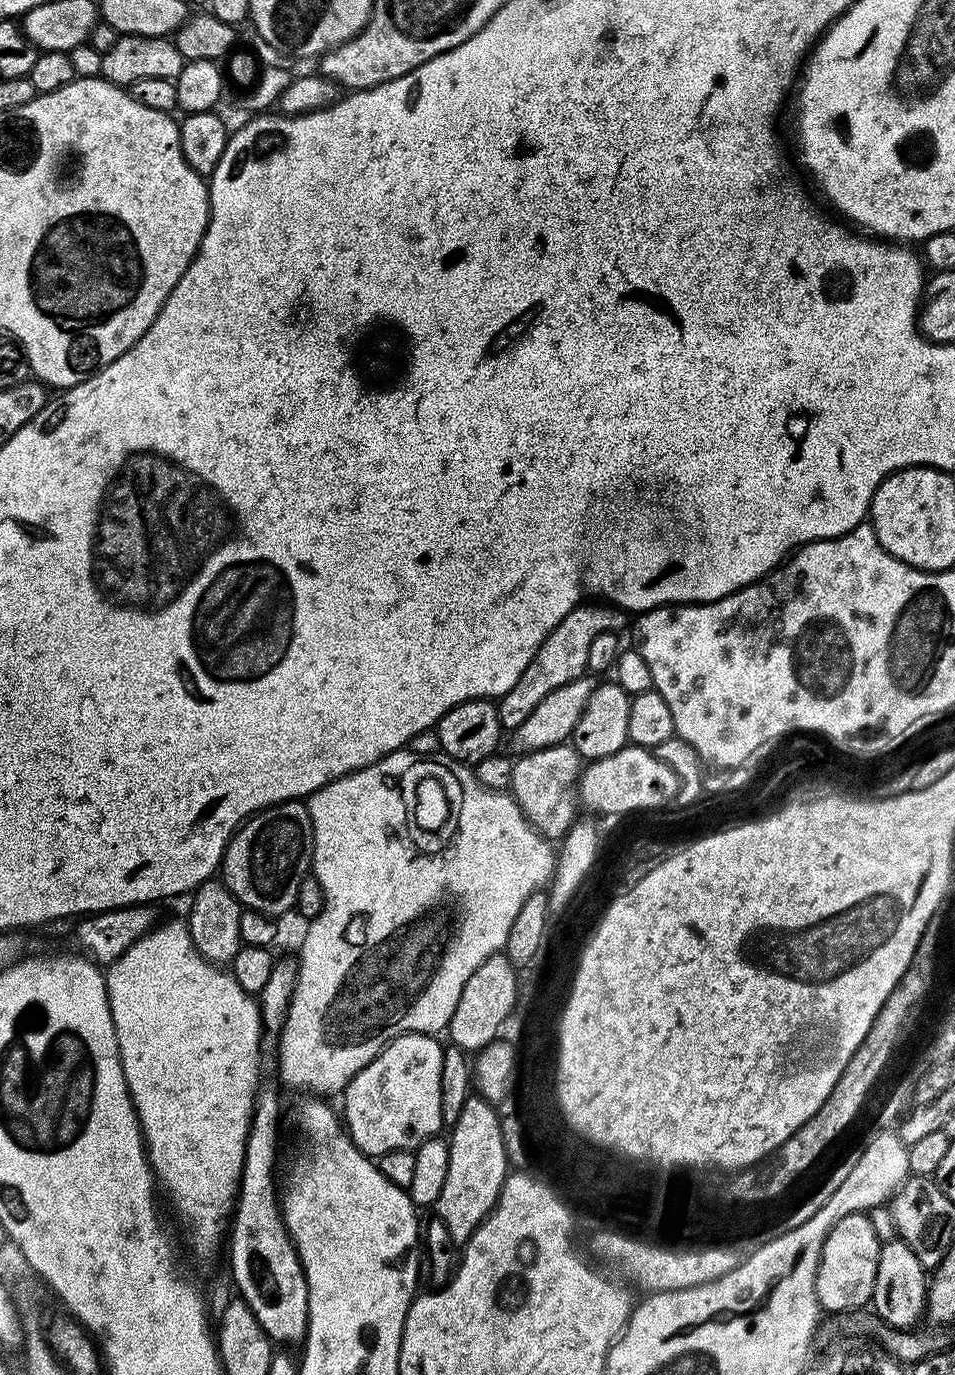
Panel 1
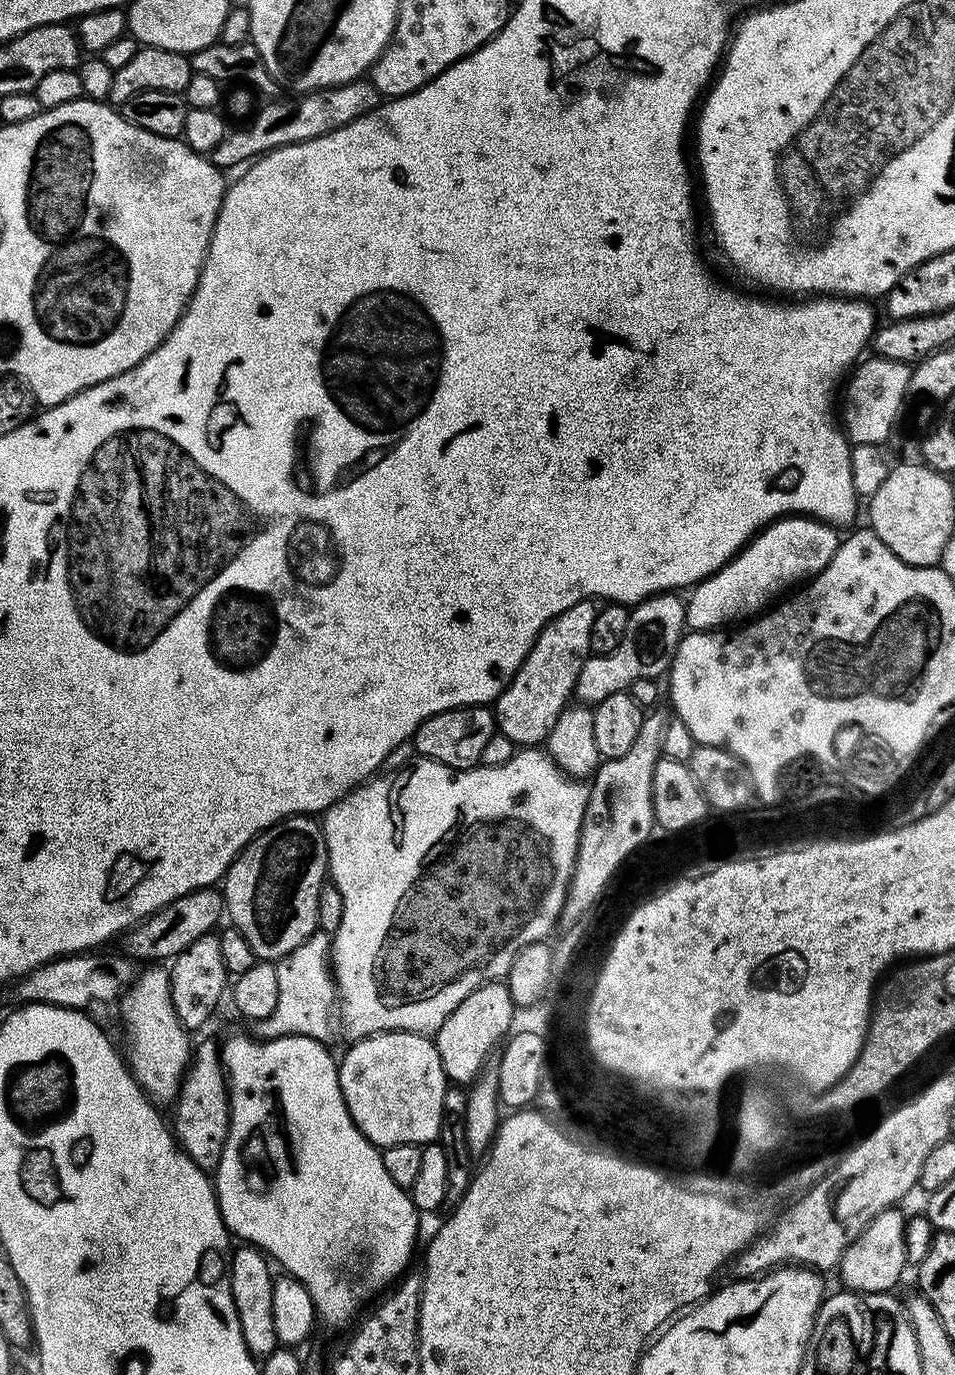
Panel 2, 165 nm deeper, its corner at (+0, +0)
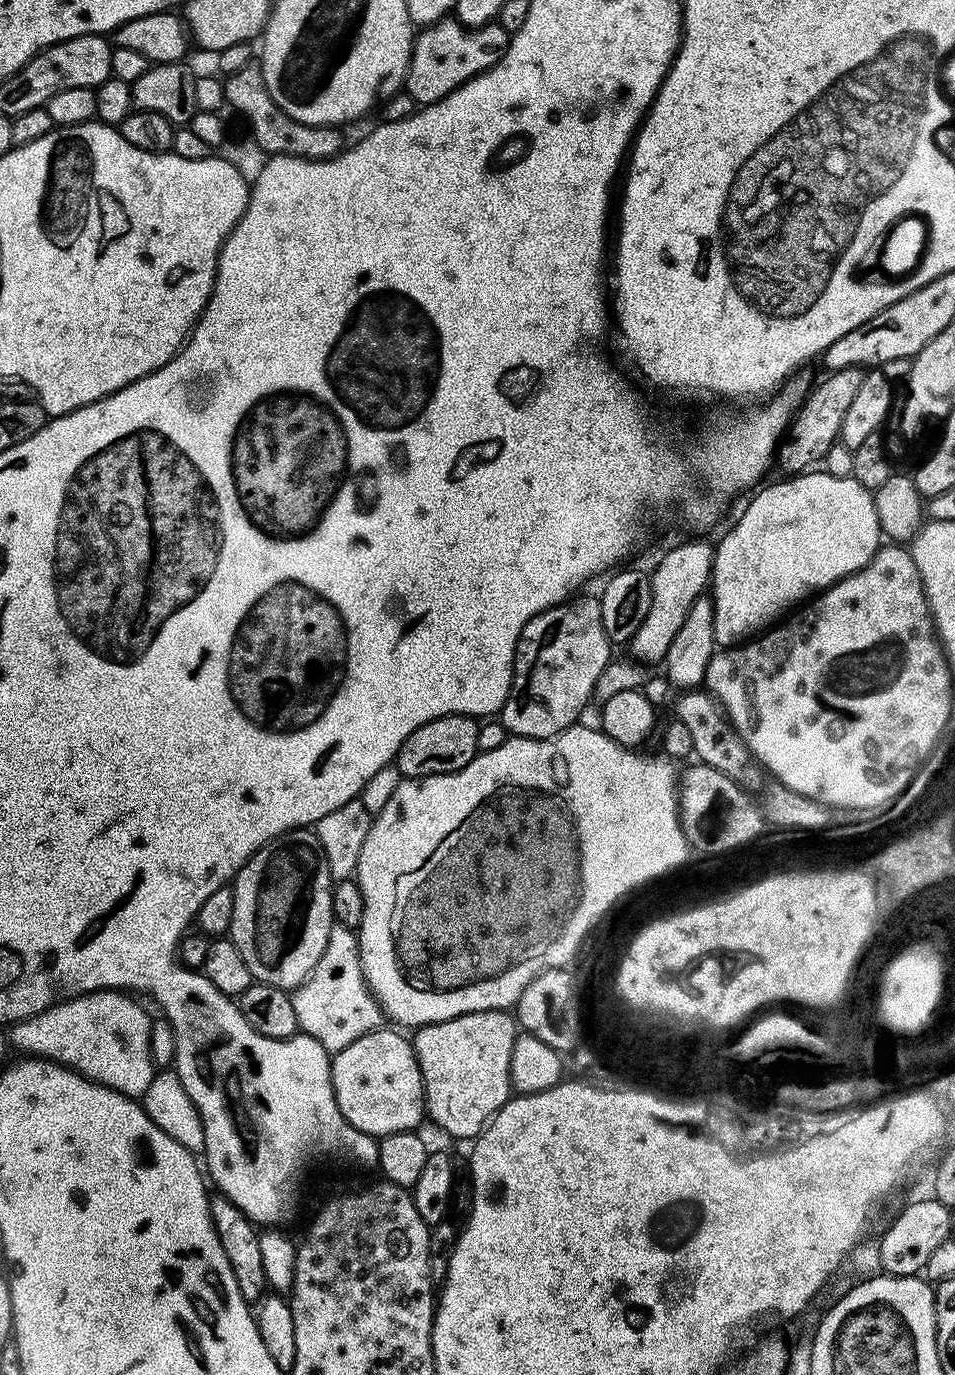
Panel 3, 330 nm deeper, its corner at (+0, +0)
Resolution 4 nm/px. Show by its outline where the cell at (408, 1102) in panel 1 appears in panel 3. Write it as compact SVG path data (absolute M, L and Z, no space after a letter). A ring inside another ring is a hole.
M381 1030L358 1038L331 1061L332 1089L342 1114L368 1136L389 1136L419 1129L426 1116L424 1079L416 1061L416 1049L396 1032Z

